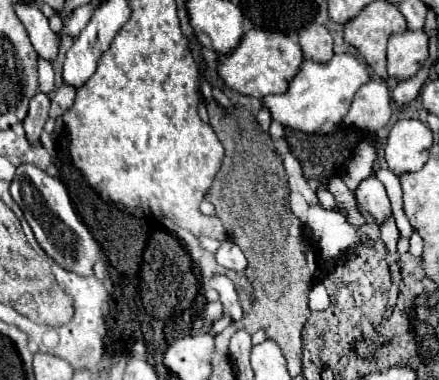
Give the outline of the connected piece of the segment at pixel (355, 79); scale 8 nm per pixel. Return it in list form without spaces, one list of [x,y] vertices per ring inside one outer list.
[[[335,53],[327,63],[315,63],[307,59],[301,65],[297,77],[289,83],[289,91],[283,95],[269,95],[263,105],[271,111],[273,119],[285,127],[305,133],[331,133],[341,125],[341,119],[351,107],[353,95],[371,79],[367,65],[351,53]]]

